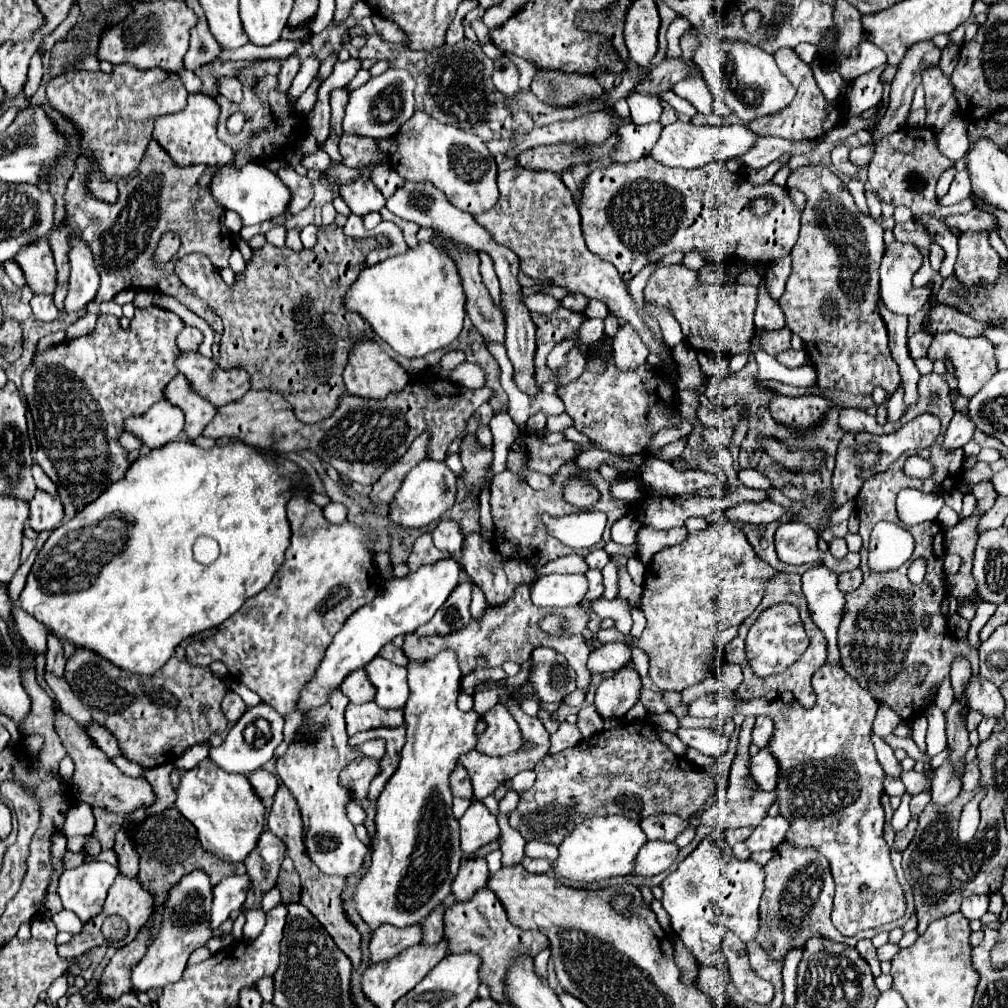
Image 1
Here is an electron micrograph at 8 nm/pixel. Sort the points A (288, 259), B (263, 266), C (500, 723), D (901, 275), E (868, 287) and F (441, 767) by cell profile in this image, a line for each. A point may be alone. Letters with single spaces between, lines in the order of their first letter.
A B
C
D
E
F

